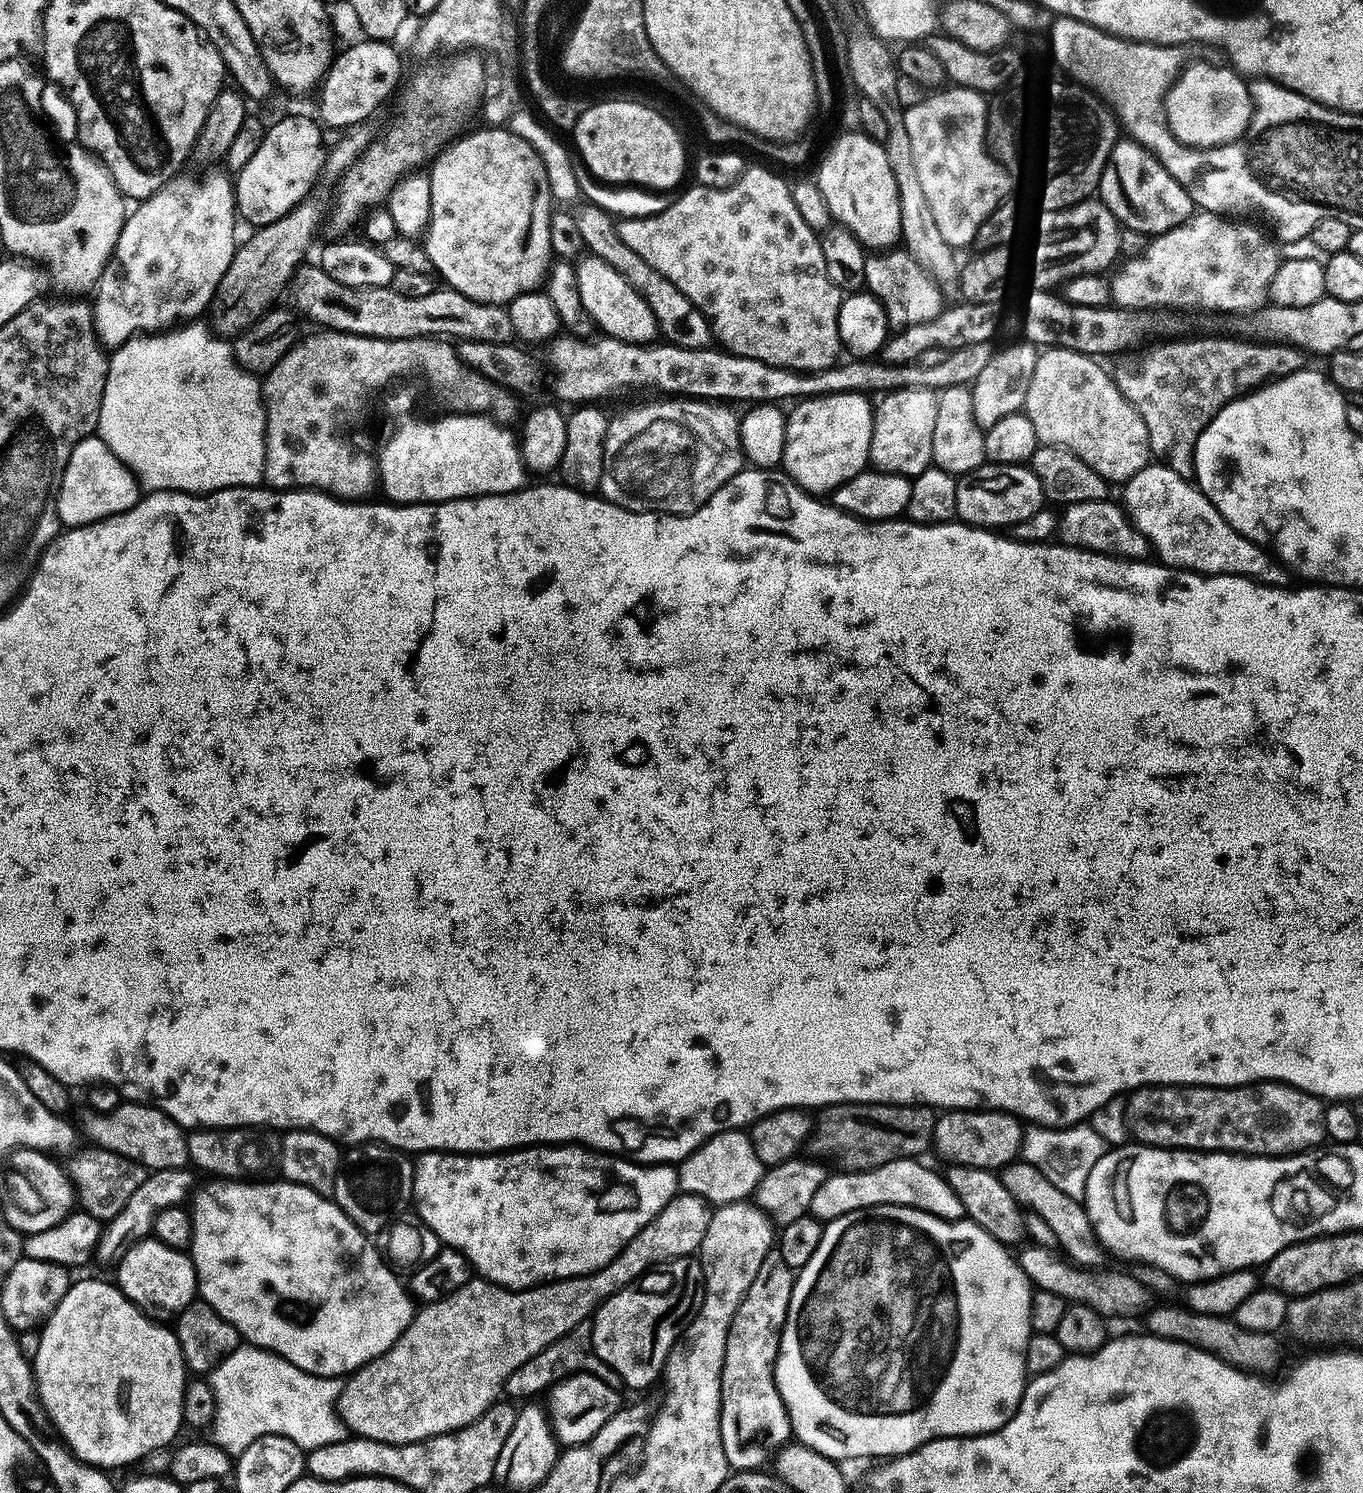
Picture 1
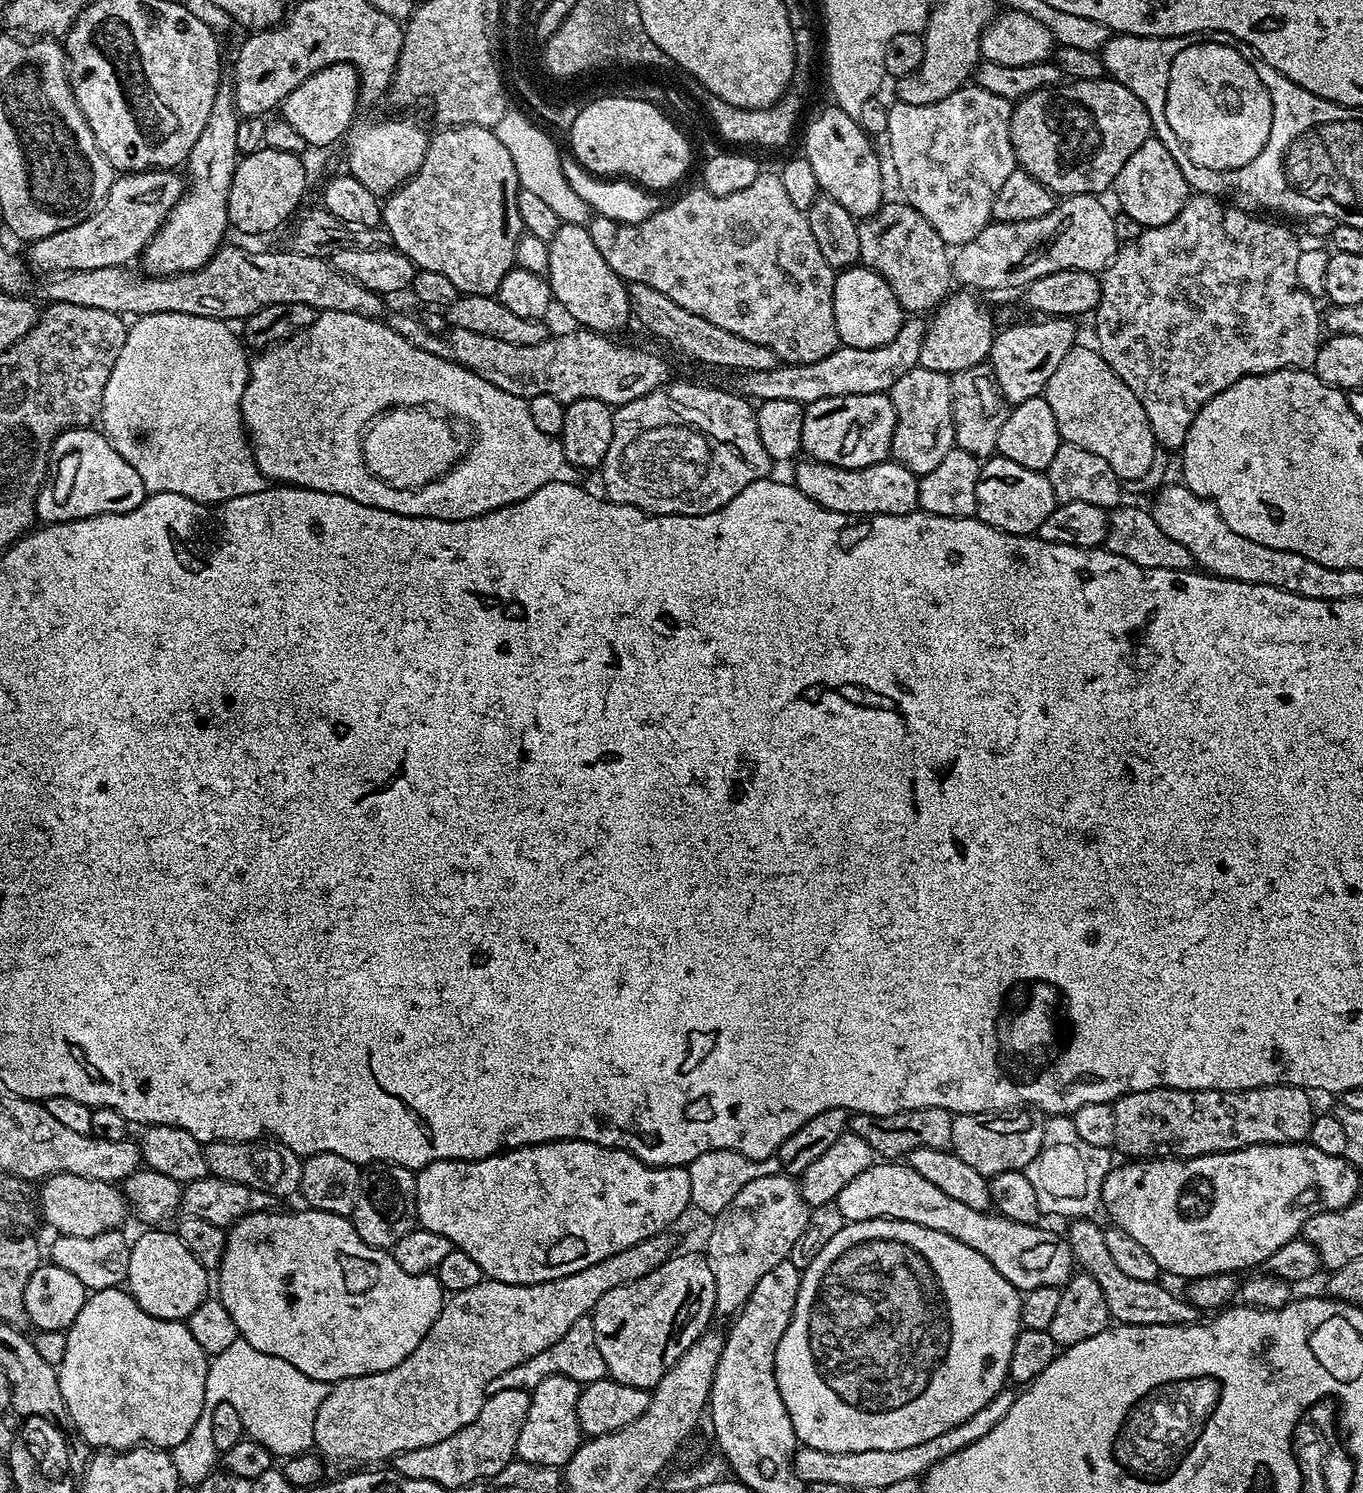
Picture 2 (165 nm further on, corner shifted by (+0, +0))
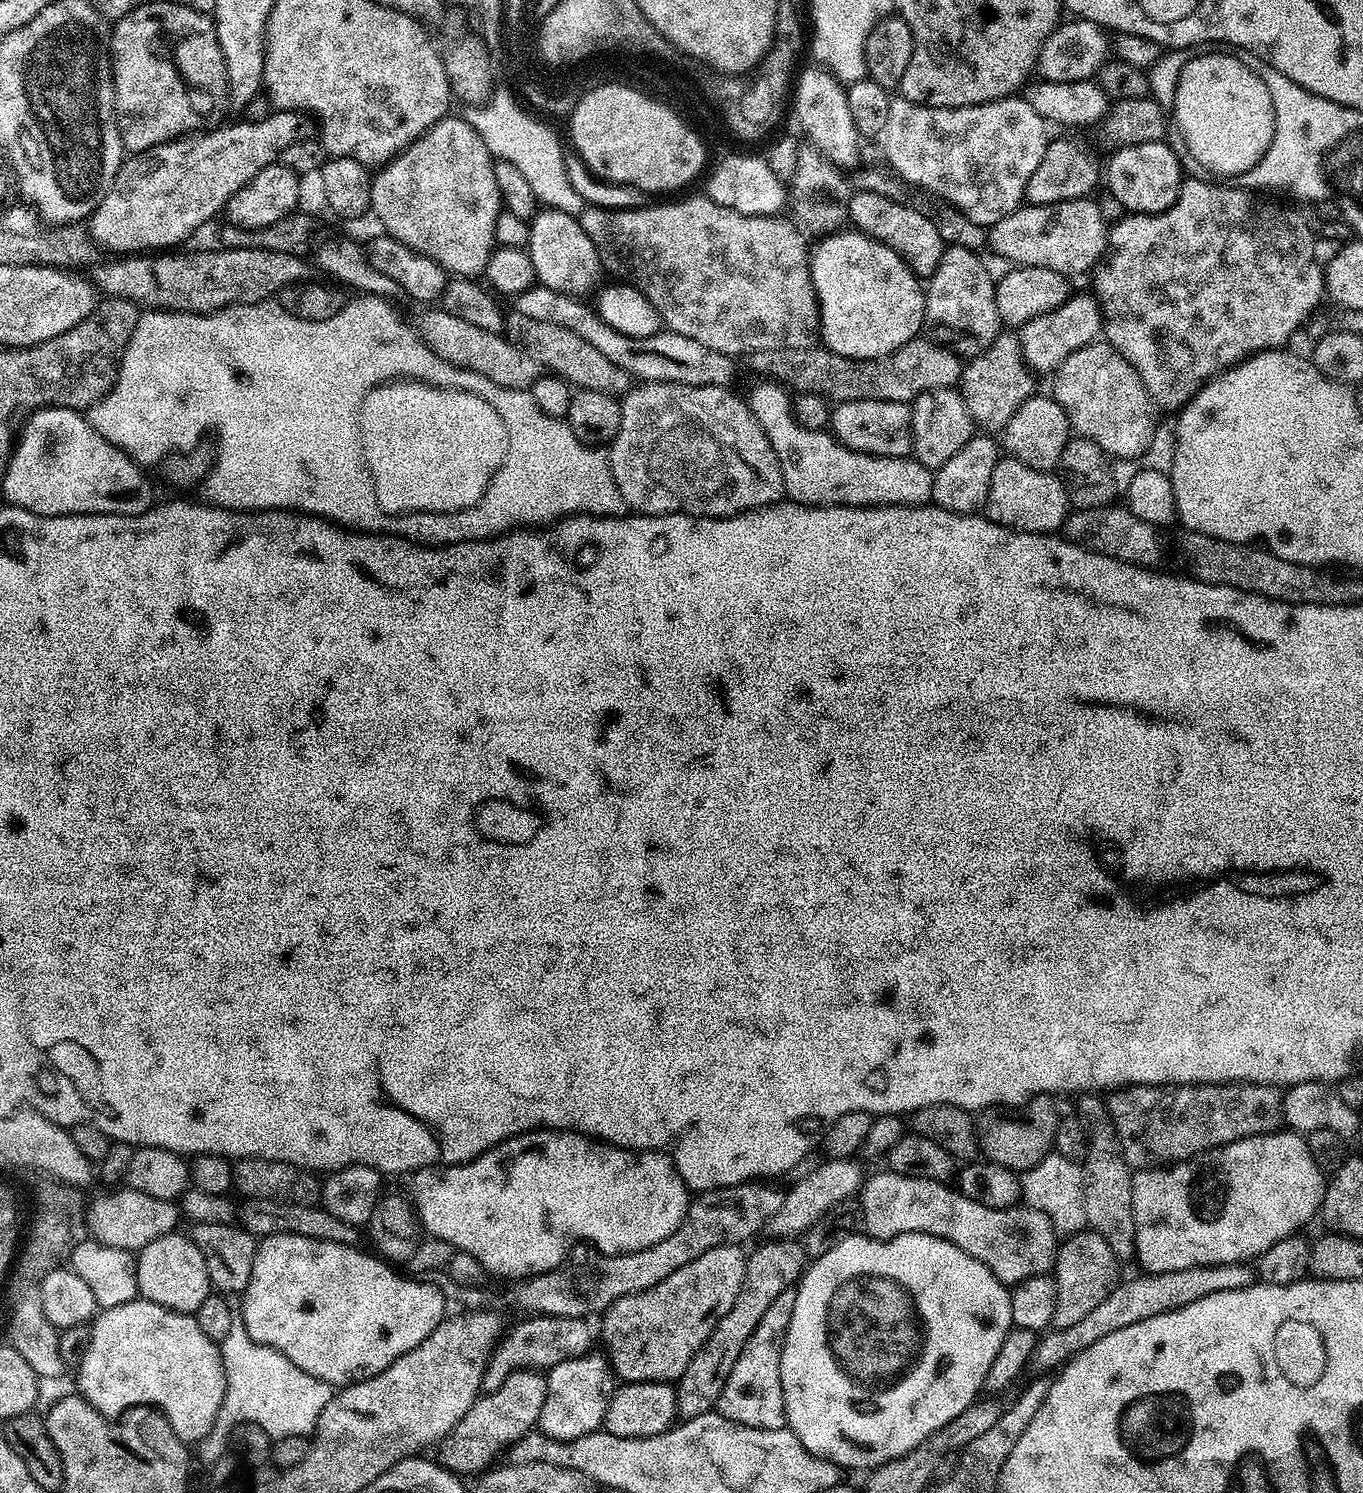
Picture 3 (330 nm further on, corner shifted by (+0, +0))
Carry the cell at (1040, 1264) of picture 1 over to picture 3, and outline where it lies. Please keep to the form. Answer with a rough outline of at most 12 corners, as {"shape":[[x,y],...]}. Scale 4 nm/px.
{"shape":[[881,1170],[858,1192],[876,1240],[921,1232],[1005,1286],[1053,1271],[1058,1233],[1027,1206]]}

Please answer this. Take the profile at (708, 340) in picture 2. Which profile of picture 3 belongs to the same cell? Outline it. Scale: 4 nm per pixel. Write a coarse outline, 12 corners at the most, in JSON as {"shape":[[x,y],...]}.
{"shape":[[906,342],[877,360],[762,350],[760,378],[836,404],[911,405],[960,382],[961,357]]}

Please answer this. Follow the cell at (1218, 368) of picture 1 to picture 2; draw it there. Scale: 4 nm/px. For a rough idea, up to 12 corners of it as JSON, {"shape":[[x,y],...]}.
{"shape":[[1193,195],[1099,273],[1100,356],[1161,449],[1308,370],[1297,233]]}

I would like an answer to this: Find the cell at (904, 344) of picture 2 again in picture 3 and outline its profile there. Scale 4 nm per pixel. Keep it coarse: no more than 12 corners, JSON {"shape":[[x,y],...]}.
{"shape":[[533,286],[515,311],[566,326],[629,377],[731,385],[733,357],[667,330],[627,336],[593,305]]}

